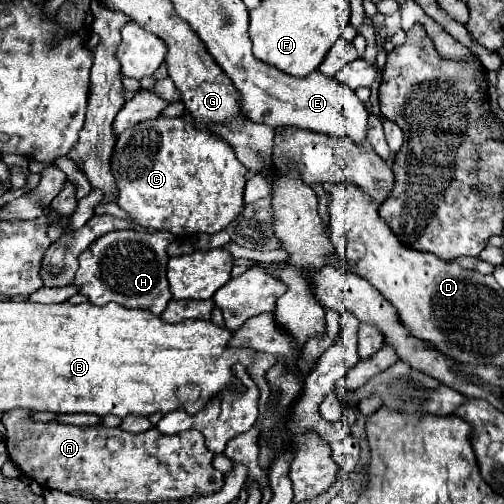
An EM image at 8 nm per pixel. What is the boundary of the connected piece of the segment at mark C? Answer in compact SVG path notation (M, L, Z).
M160 115L156 119L142 121L122 135L118 135L114 153L110 157L112 175L118 187L116 203L142 227L168 231L172 235L190 235L190 233L218 233L230 221L238 217L244 207L244 185L248 179L246 167L236 159L230 145L208 129L196 127L192 121L182 117Z

